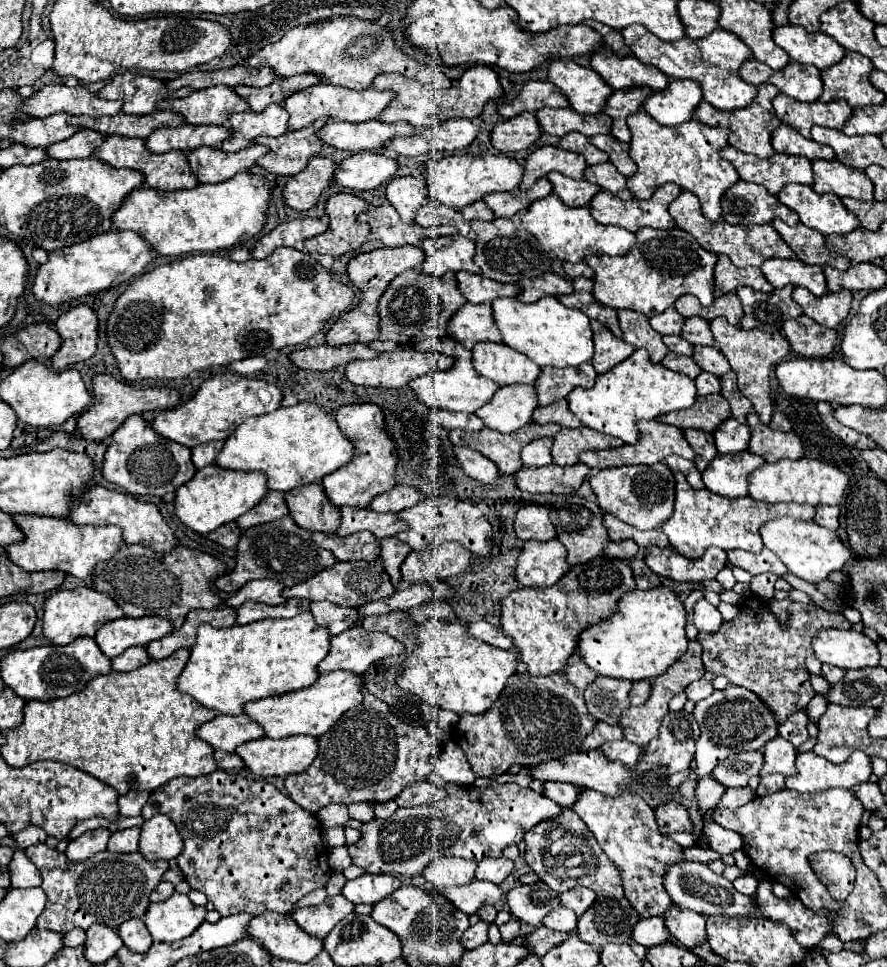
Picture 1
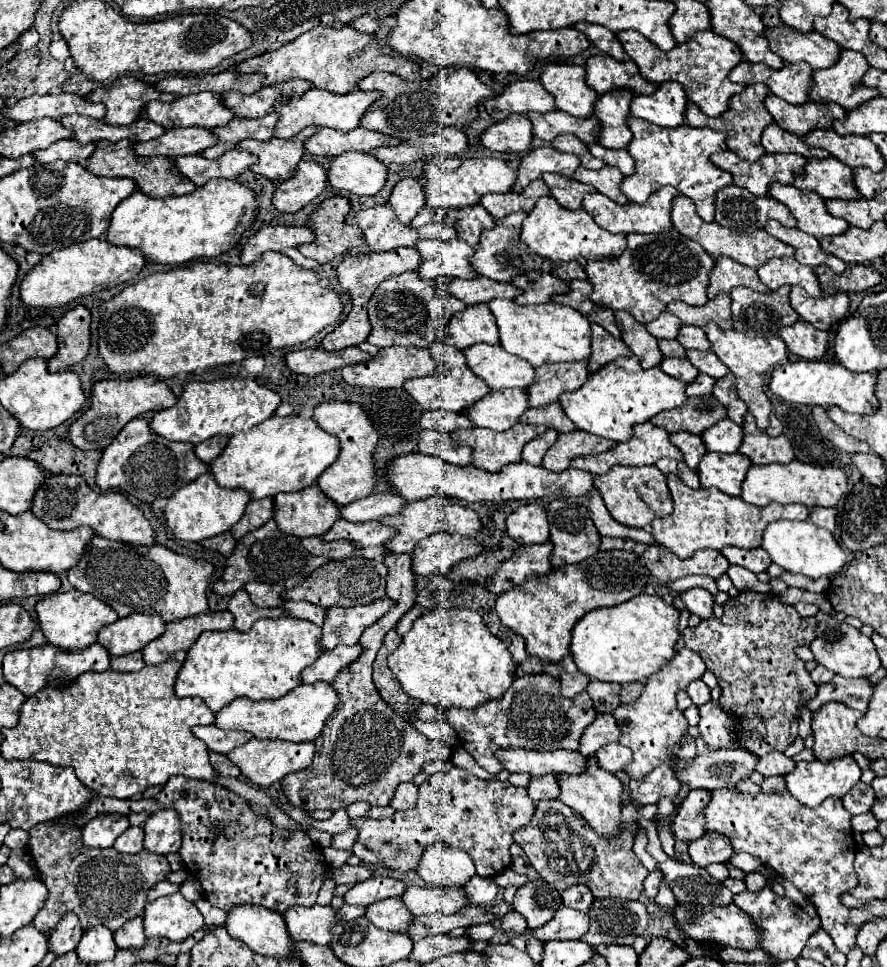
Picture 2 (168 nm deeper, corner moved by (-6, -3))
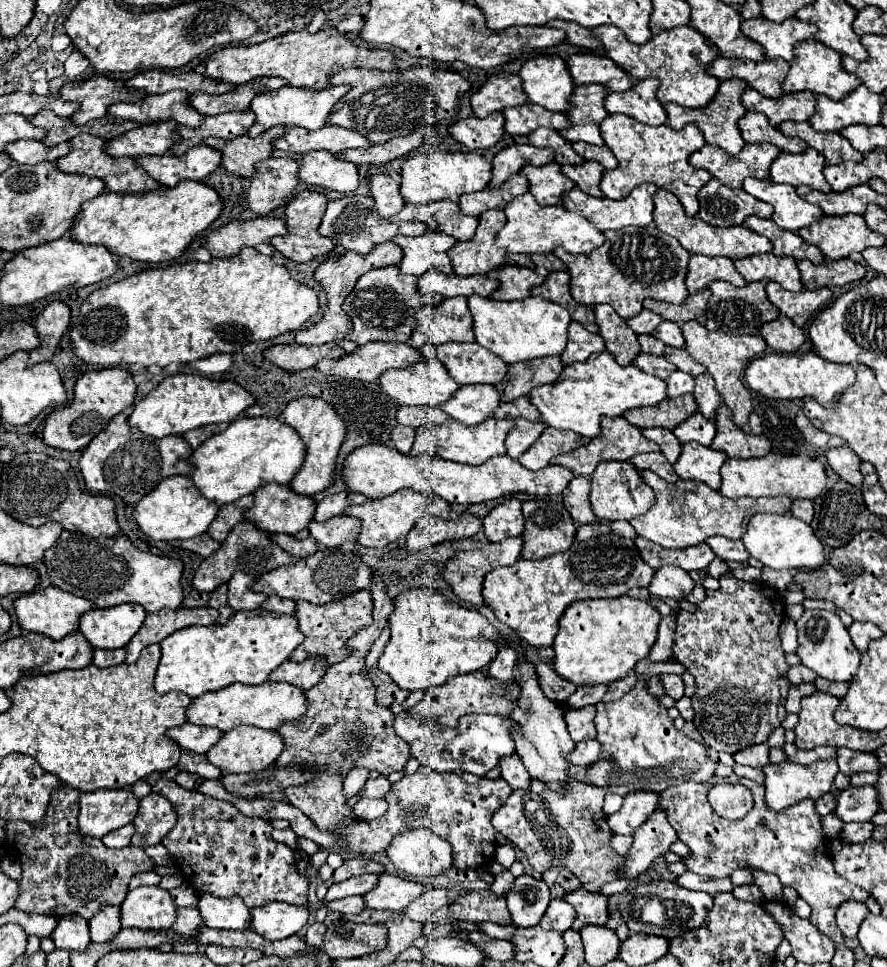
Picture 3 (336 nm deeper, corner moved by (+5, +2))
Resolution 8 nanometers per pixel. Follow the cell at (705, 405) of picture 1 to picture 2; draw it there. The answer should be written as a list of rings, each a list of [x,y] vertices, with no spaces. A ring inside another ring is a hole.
[[[698,396],[688,398],[680,408],[652,416],[650,422],[658,428],[664,428],[668,434],[682,430],[690,434],[702,434],[722,418],[726,418],[724,406],[714,396]]]

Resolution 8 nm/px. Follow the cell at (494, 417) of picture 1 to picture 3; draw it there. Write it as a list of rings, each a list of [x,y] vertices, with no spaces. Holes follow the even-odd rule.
[[[463,385],[453,399],[441,405],[451,419],[465,425],[481,425],[501,405],[501,395],[493,385]]]

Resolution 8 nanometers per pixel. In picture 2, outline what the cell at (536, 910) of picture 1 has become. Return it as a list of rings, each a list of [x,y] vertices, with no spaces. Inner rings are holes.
[[[540,878],[520,886],[514,896],[514,910],[528,920],[528,928],[532,930],[552,920],[560,906],[562,906],[560,892]]]

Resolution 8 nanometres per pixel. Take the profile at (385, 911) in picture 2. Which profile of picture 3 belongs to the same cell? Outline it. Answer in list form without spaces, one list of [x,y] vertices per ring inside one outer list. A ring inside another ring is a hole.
[[[353,895],[353,897],[345,897],[345,899],[337,899],[333,903],[329,903],[329,911],[339,911],[345,915],[357,915],[365,909],[365,901],[361,895]]]

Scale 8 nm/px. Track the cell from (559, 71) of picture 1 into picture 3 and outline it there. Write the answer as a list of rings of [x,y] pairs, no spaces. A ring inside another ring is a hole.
[[[533,57],[527,59],[519,71],[523,89],[531,103],[537,103],[549,111],[567,113],[573,97],[575,83],[561,57]]]

